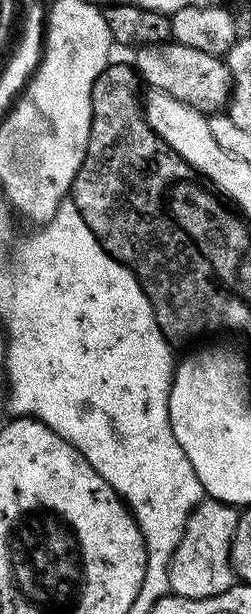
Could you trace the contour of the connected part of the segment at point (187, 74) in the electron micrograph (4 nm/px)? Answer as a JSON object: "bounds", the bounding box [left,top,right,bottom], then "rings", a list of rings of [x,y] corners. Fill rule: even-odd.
{"bounds":[132,42,231,114],"rings":[[[177,42],[142,44],[133,54],[132,64],[137,75],[145,79],[151,89],[164,91],[205,114],[221,109],[229,101],[231,76],[227,63],[219,55]]]}

